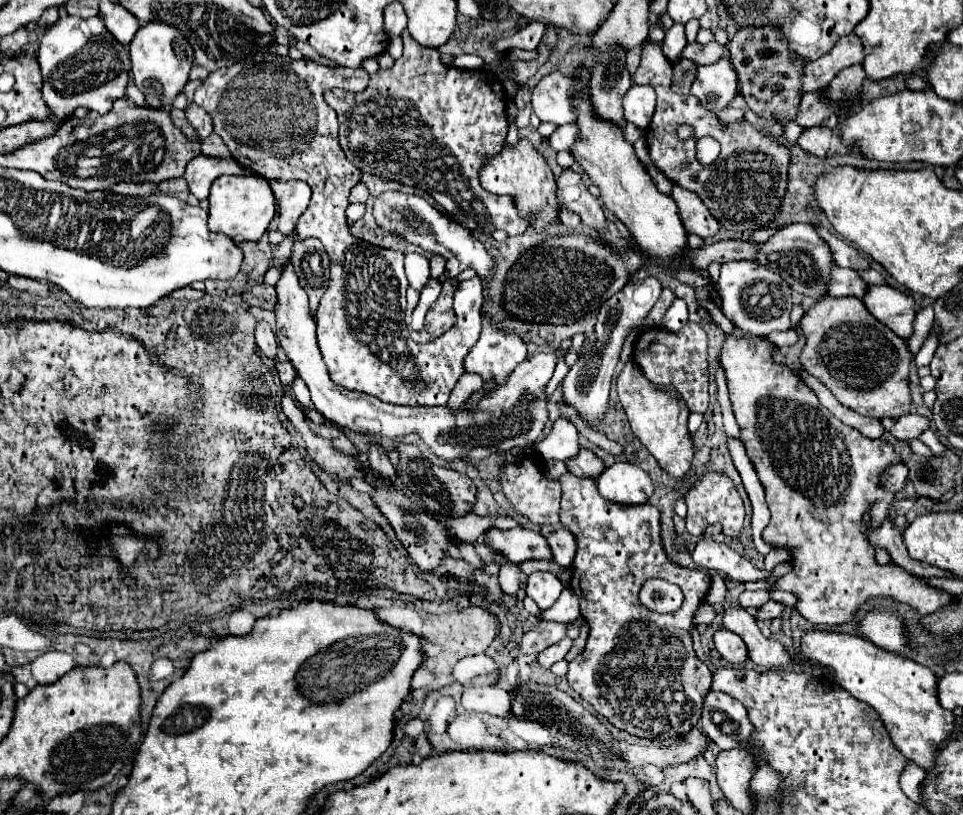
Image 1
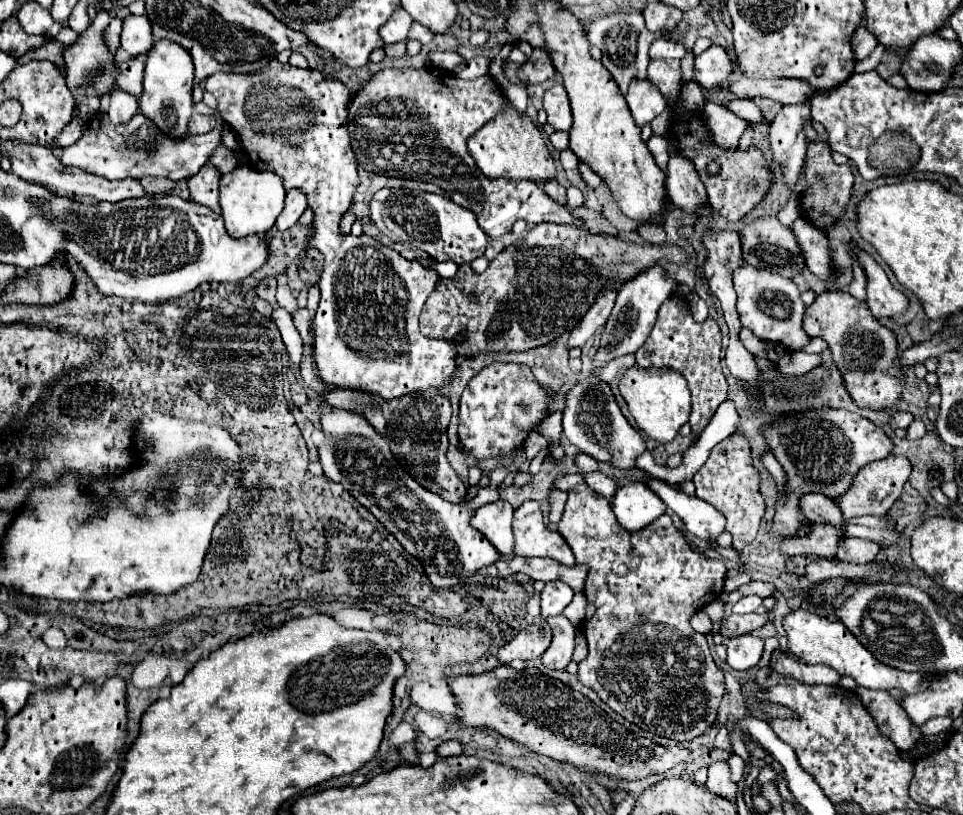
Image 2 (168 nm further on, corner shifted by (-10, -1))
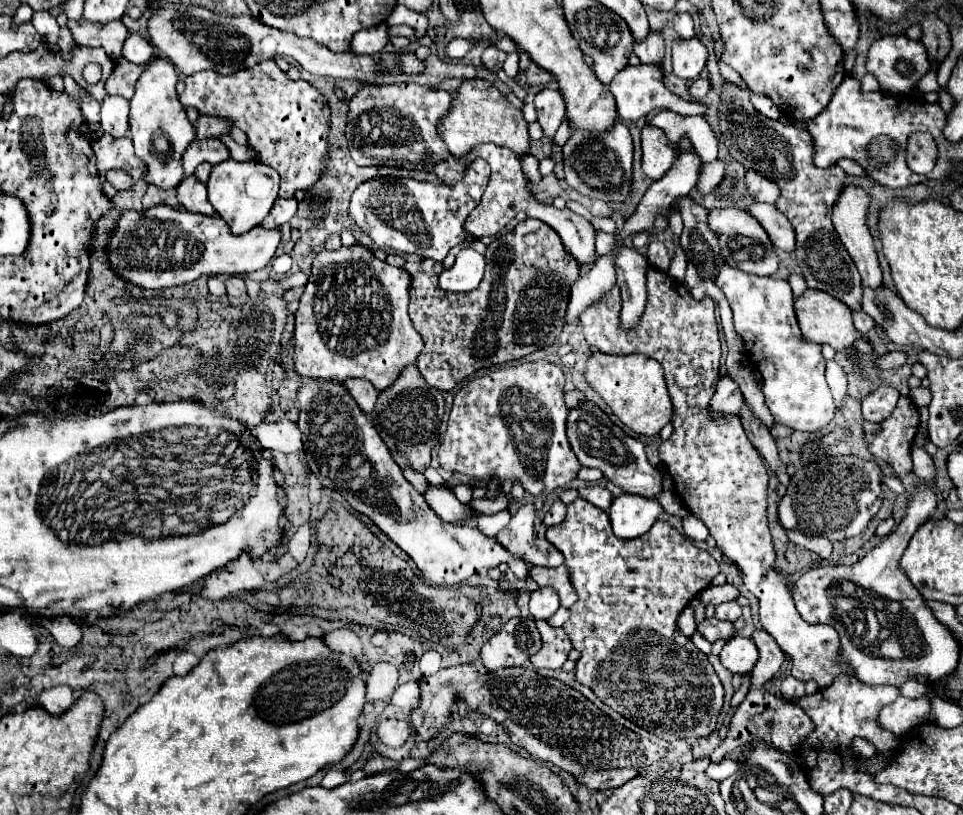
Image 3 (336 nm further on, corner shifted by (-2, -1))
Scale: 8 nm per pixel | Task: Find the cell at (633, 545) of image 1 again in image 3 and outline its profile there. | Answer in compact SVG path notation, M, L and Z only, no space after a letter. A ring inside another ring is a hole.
M576 499L574 503L568 505L568 513L564 517L564 521L560 525L554 525L554 527L548 527L546 531L546 539L558 547L564 555L564 565L570 569L570 581L578 593L578 601L570 607L570 619L562 625L562 629L566 631L566 635L570 637L572 641L572 647L580 651L580 659L576 661L576 679L590 687L594 691L594 695L606 703L608 707L612 707L616 713L624 715L626 719L632 719L632 723L636 723L638 727L654 733L656 737L662 737L662 739L668 739L668 741L674 741L674 739L686 739L690 735L696 735L696 737L706 737L708 733L712 733L712 729L716 727L716 721L718 721L718 713L722 709L722 701L724 701L724 689L722 689L722 683L718 679L718 675L714 673L708 657L696 649L696 645L692 643L690 637L686 637L684 633L678 631L678 625L676 625L676 619L678 615L682 613L682 609L700 595L702 589L706 589L712 579L720 573L718 569L718 563L714 561L712 555L708 555L704 549L698 549L694 547L682 533L678 533L670 523L666 521L656 521L648 533L644 533L642 537L636 537L636 539L618 539L614 533L612 533L612 527L610 527L610 519L608 519L608 513L594 507L592 503L584 501L584 499Z

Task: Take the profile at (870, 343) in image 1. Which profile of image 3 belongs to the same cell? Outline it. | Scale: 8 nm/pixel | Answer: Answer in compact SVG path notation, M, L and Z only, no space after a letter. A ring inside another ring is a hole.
M806 289L800 297L796 297L794 309L796 309L798 325L800 325L800 331L802 331L804 339L828 343L834 351L846 353L848 359L854 363L854 367L858 367L858 363L856 363L856 355L858 353L854 349L854 343L858 339L862 339L862 335L852 325L852 309L848 309L842 301L836 301L832 295L816 291L816 289Z

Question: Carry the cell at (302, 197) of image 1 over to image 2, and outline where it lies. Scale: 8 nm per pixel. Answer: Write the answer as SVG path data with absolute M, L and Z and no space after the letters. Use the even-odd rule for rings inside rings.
M298 189L288 191L288 193L286 193L286 199L284 199L284 211L282 211L280 217L278 217L276 227L278 227L280 231L290 229L290 227L300 219L300 215L304 213L306 207L308 207L308 201L306 201L306 197L304 197L302 191L298 191Z

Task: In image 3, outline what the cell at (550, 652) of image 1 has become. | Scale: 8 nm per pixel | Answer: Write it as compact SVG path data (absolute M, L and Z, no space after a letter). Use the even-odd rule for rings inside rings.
M538 619L536 625L542 635L542 649L536 655L532 655L532 665L560 669L572 649L568 635L560 627L550 627L546 619Z

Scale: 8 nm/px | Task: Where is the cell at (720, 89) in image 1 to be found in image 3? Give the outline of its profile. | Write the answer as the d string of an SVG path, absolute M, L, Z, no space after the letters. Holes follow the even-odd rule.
M696 37L690 41L674 41L674 47L672 47L674 73L688 81L698 79L702 69L706 67L708 55L710 55L708 47Z

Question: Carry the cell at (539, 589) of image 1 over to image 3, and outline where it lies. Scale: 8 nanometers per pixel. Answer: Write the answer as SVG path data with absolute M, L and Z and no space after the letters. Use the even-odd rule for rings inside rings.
M538 587L530 595L530 615L534 619L548 619L560 607L560 597L552 587Z

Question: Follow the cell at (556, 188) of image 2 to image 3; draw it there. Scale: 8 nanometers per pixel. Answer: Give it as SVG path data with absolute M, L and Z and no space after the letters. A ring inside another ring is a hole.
M524 155L524 159L522 159L522 171L524 171L526 179L532 181L534 185L538 185L542 181L542 175L538 171L538 159L534 155Z

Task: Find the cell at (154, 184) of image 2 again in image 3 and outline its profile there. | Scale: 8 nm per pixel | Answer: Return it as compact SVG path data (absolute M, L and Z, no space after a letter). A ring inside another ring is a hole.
M124 171L106 173L106 179L108 179L114 187L118 187L118 189L132 189L132 187L134 187L134 179L132 179L128 173L124 173Z

